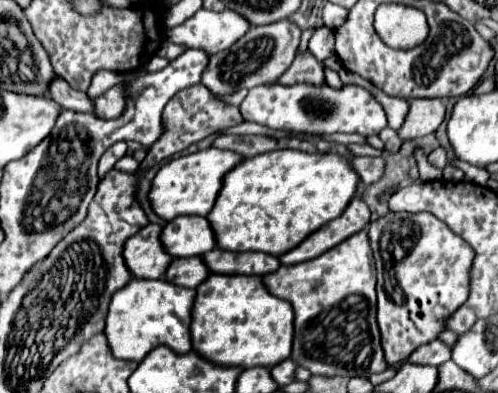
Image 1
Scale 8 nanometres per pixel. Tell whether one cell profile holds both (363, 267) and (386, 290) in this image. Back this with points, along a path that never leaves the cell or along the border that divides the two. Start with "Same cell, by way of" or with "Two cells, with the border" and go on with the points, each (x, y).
Two cells, with the border (366, 231), (368, 243), (371, 250), (373, 250), (377, 271), (376, 319), (388, 367)

